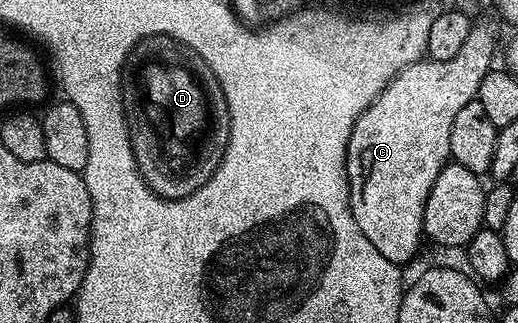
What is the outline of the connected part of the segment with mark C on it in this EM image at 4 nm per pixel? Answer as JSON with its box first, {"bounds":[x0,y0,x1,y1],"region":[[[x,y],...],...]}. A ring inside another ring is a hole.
{"bounds":[347,21,495,264],"region":[[[476,21],[472,25],[465,45],[457,56],[449,60],[427,58],[409,64],[396,78],[391,79],[379,93],[367,111],[353,124],[353,132],[347,145],[347,179],[351,189],[351,211],[357,228],[373,243],[373,248],[381,252],[391,262],[403,264],[419,250],[419,241],[424,241],[423,221],[425,204],[429,192],[441,176],[441,168],[451,157],[449,148],[449,128],[453,119],[465,104],[476,101],[481,88],[481,80],[493,68],[495,58],[495,30],[487,22]]]}

